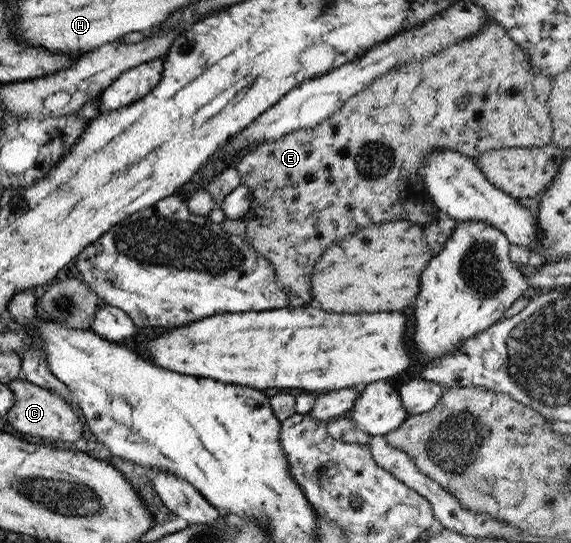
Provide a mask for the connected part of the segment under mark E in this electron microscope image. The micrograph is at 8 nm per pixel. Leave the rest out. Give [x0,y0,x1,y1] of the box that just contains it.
[232,17,553,306]

